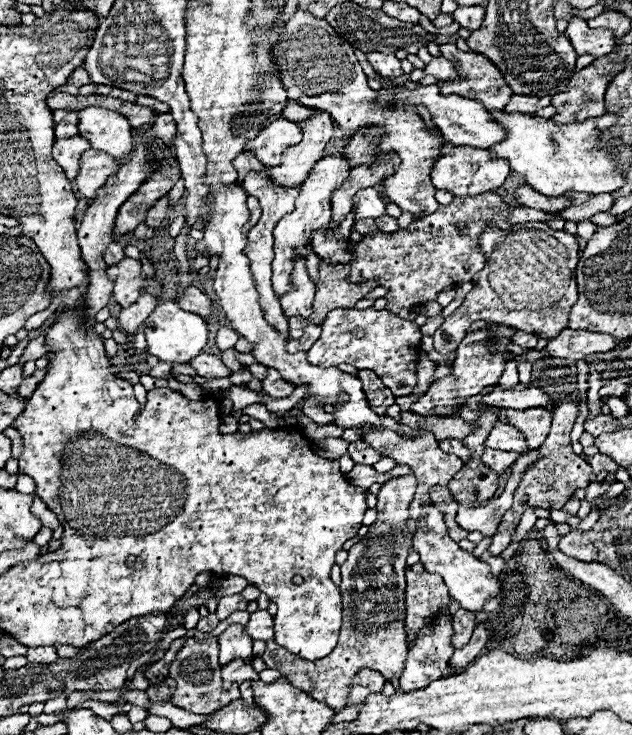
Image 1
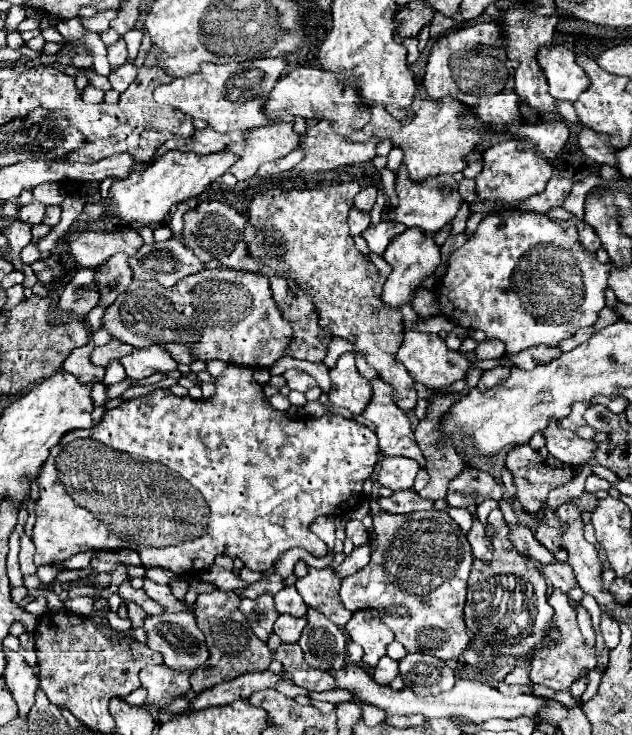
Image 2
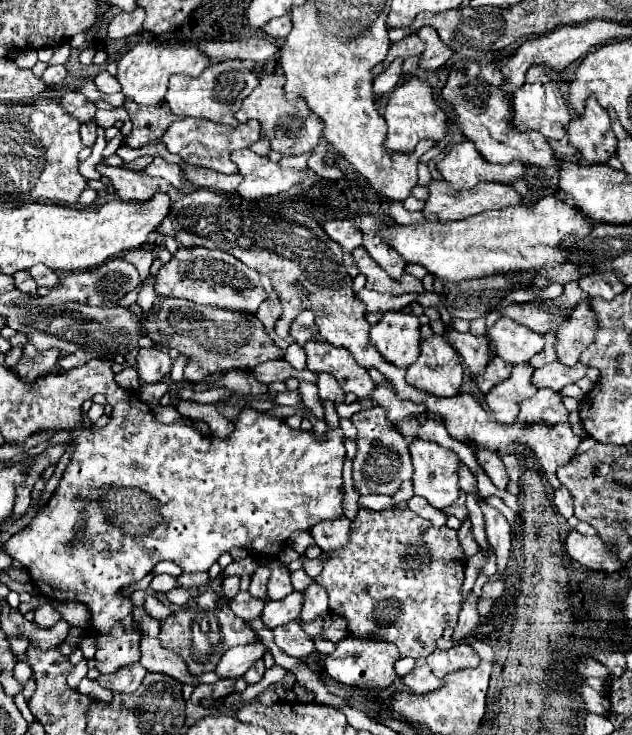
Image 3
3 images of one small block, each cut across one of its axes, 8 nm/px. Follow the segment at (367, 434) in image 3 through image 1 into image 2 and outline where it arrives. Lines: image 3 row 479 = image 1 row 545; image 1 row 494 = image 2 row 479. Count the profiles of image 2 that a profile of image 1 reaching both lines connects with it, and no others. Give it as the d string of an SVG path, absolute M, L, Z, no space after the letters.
M386 456L378 472L378 482L380 486L386 486L394 492L406 490L406 488L412 488L414 476L418 470L420 466L410 458Z

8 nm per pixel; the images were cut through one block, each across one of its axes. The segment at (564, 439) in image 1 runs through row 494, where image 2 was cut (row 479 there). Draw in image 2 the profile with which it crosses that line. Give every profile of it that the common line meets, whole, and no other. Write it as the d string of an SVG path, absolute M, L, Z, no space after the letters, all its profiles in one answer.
M522 444L522 446L514 446L508 456L506 456L506 468L512 472L514 476L514 484L516 484L516 500L520 502L520 506L524 508L524 512L528 514L536 514L546 498L548 498L548 492L558 488L560 484L566 484L574 478L574 472L568 464L556 460L554 456L546 456L542 458L538 452L534 452L528 444Z

